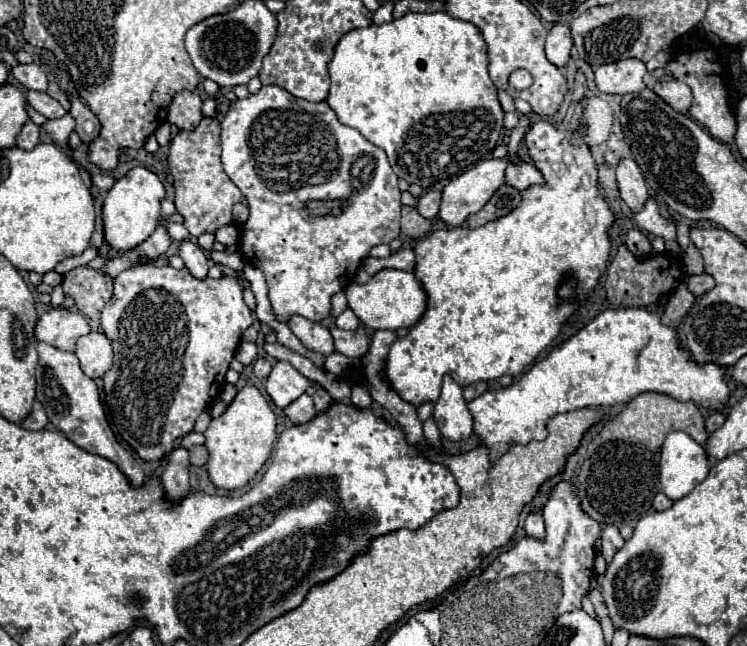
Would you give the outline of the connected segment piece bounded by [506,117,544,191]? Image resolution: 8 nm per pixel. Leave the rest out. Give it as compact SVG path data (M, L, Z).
M520 117L520 123L510 131L510 141L508 141L508 165L506 165L506 183L516 187L518 191L530 187L530 185L542 185L542 173L526 163L524 159L518 157L518 149L522 143L522 135L526 133L526 127L530 127L530 119L528 117Z

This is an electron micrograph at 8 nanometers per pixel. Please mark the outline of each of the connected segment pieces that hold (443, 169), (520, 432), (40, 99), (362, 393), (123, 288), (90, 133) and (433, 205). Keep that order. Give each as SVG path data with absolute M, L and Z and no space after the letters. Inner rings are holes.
M440 11L440 13L406 13L404 17L394 19L390 23L384 23L384 25L374 25L372 23L366 29L348 31L336 45L336 53L334 53L334 59L328 65L328 73L330 73L330 79L332 79L332 85L330 85L330 95L328 95L326 101L336 111L338 119L348 127L358 129L370 143L382 147L386 151L388 159L390 159L390 165L392 165L394 173L398 177L406 179L408 183L418 183L424 189L434 187L438 183L438 179L452 179L454 175L458 175L466 167L470 167L476 161L480 161L482 157L486 157L500 143L504 111L502 111L500 101L498 101L498 89L488 75L486 41L484 41L484 37L482 37L482 33L476 25L472 25L468 21L462 21L462 19L454 19L454 17L446 15L444 11Z
M644 307L628 309L608 309L590 321L584 329L572 335L568 341L558 345L546 359L534 363L522 377L512 385L496 391L486 391L468 403L474 417L474 435L478 441L490 449L490 463L496 463L510 445L528 445L530 441L544 441L548 437L548 421L566 411L582 407L610 407L618 403L628 403L644 391L666 393L680 401L694 401L698 407L710 411L722 411L730 397L730 387L724 381L726 369L714 363L698 365L686 349L678 347L674 329L660 323L660 315Z
M28 91L28 93L26 93L26 99L28 99L28 103L30 103L38 113L42 113L46 119L58 119L58 117L64 117L64 115L66 115L66 109L64 109L56 99L52 99L48 93Z
M354 385L352 387L352 403L358 407L370 407L370 395L364 385Z
M136 265L114 279L112 299L102 309L100 325L114 347L114 365L104 375L104 393L110 419L122 439L144 461L156 461L174 449L174 441L194 429L198 415L220 393L224 375L252 315L242 299L236 277L196 279L184 269Z
M66 93L66 95L68 95L68 101L70 101L68 113L76 121L76 133L80 135L82 143L90 143L100 133L100 123L94 117L94 113L76 95L70 95L70 93Z
M428 191L416 199L416 209L426 219L434 219L438 215L438 207L440 207L440 191Z

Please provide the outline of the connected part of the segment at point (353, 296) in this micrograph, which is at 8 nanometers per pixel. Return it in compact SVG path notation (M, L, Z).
M384 269L364 285L350 283L346 287L346 297L350 309L356 313L360 323L370 329L400 329L400 327L414 327L426 311L426 291L422 289L420 281L412 271L400 271L400 269Z

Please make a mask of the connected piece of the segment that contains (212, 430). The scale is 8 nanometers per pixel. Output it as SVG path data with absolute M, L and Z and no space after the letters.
M246 385L238 391L228 409L218 419L212 419L204 435L206 447L210 451L210 459L206 465L212 483L222 489L240 489L260 471L260 467L272 453L272 445L278 437L276 415L270 409L266 397L254 385Z

